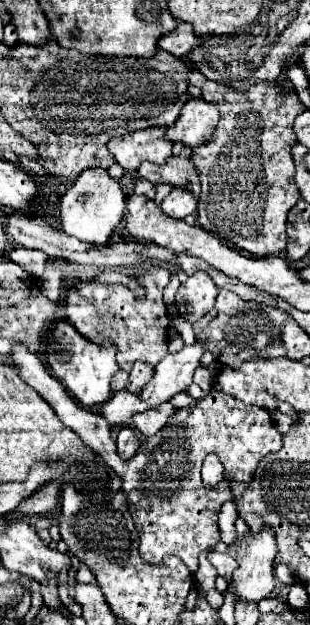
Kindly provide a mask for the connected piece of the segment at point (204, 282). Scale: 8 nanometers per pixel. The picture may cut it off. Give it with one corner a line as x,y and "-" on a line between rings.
196,271
190,275
176,291
176,309
188,321
198,321
214,307
214,299
218,295
218,287
212,277
204,271

